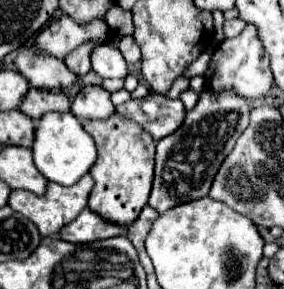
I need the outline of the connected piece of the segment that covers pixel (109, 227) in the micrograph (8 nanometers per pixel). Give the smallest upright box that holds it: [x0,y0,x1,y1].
[59,207,127,243]

